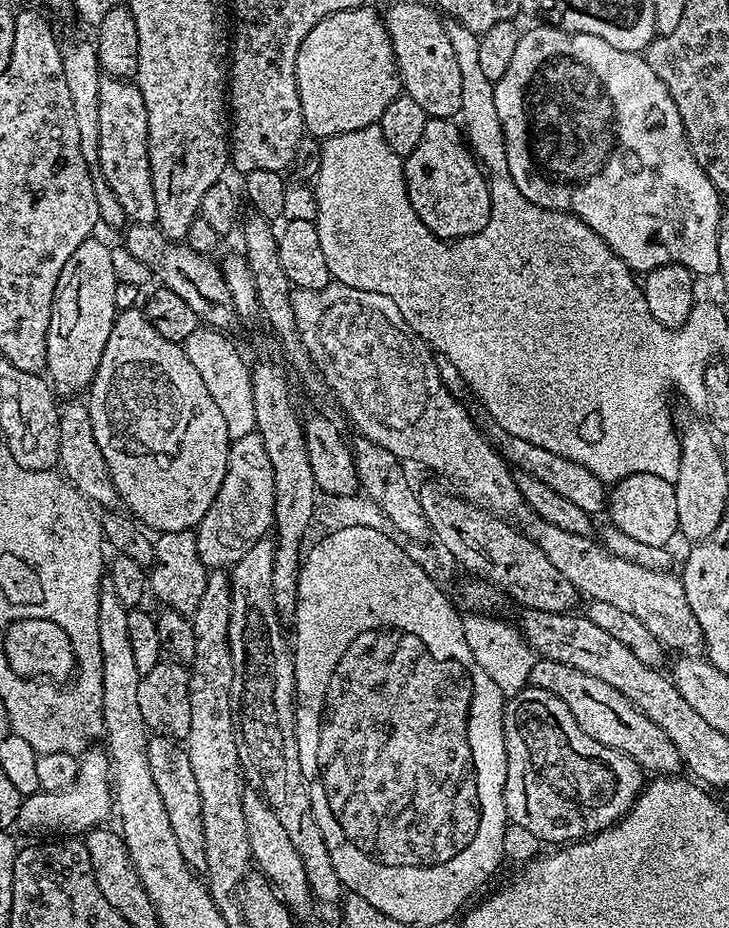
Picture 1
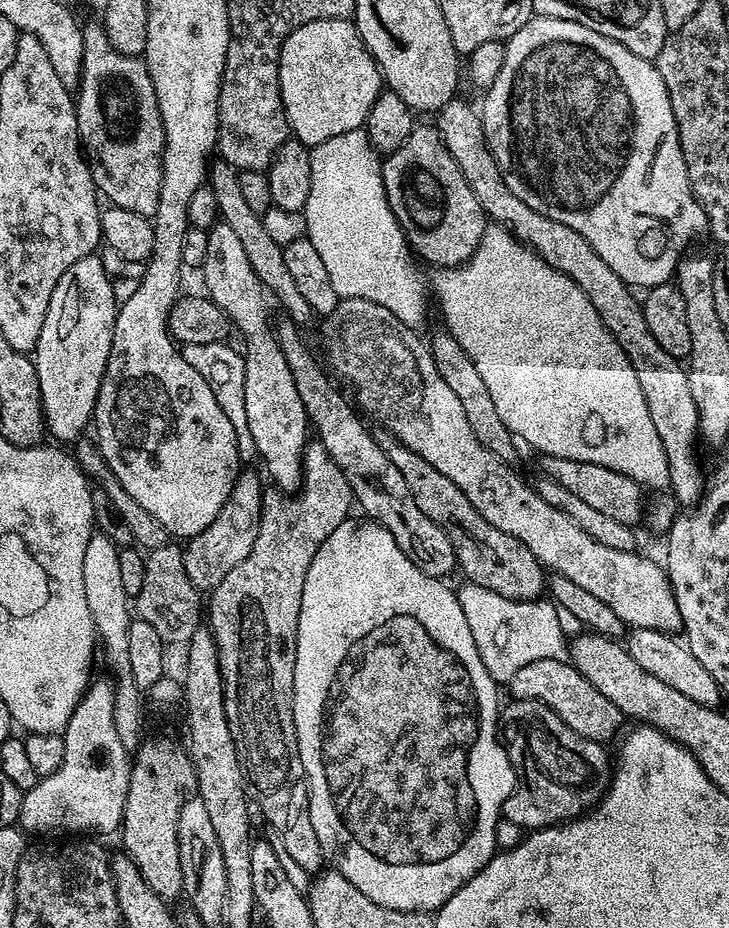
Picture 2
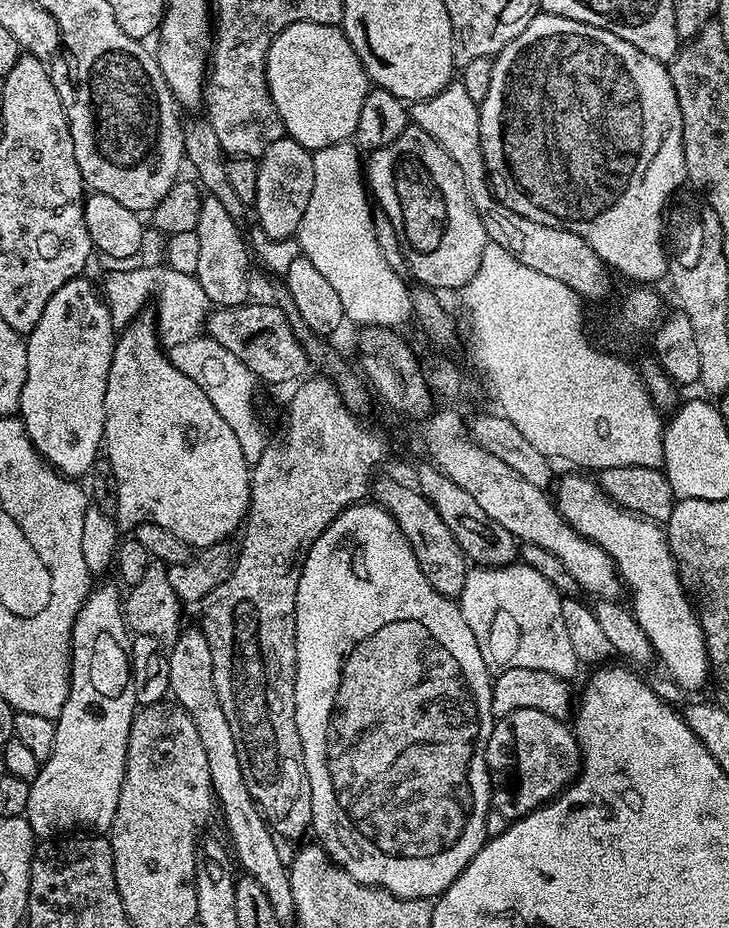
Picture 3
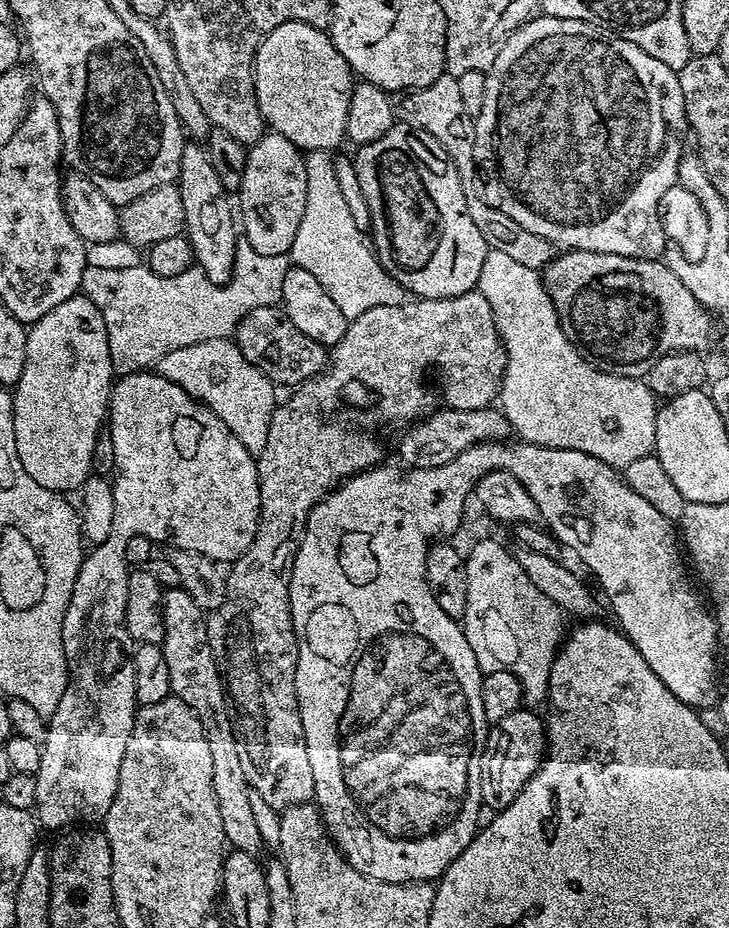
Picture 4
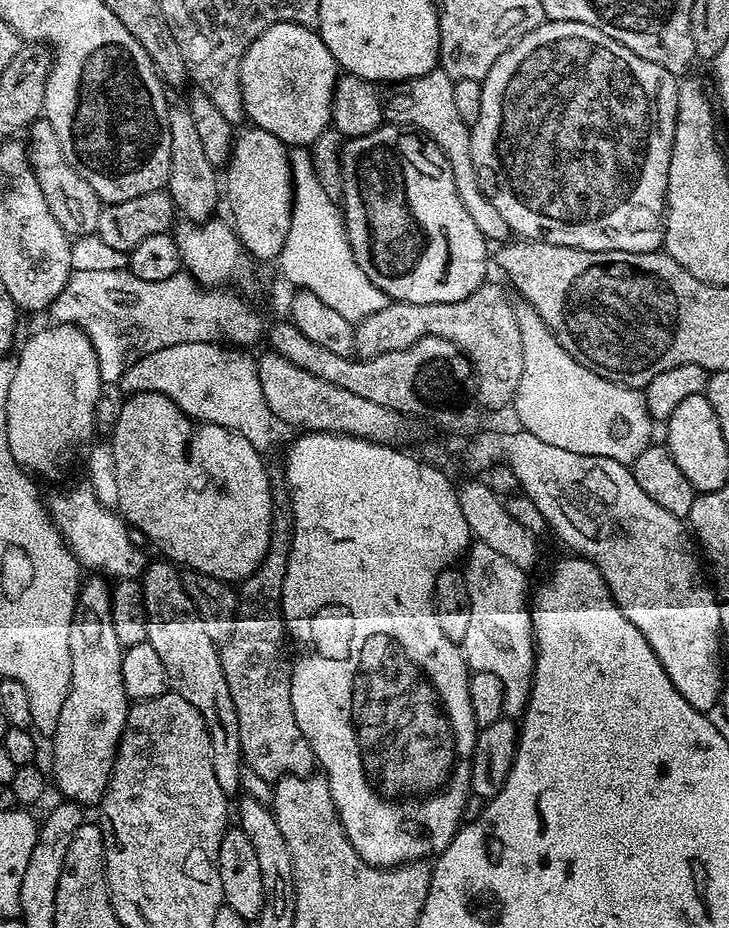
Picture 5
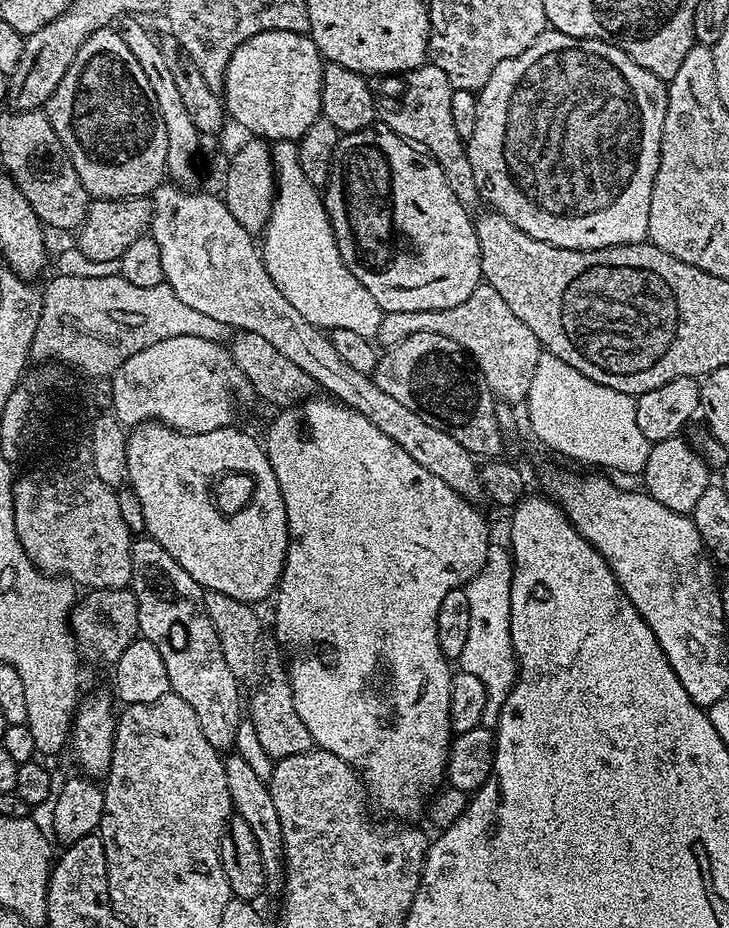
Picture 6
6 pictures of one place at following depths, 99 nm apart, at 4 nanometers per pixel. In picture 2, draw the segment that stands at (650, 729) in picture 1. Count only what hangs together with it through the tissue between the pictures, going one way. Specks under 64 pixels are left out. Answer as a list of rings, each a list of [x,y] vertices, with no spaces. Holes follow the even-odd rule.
[[[542,658],[539,662],[529,662],[508,680],[506,691],[512,700],[537,700],[550,706],[550,710],[554,710],[574,734],[582,734],[582,738],[608,742],[619,730],[620,723],[626,720],[618,706],[614,706],[606,694],[598,694],[598,690],[594,690],[594,686],[590,686],[590,682],[586,682],[583,674],[568,660]]]

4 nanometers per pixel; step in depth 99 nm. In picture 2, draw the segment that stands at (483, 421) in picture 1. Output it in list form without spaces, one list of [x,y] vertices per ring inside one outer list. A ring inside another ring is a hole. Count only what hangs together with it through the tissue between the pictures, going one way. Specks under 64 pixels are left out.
[[[541,455],[540,468],[545,477],[558,482],[563,489],[570,490],[580,501],[585,501],[593,509],[631,526],[638,525],[646,512],[646,499],[644,500],[645,489],[641,481],[630,478],[627,472],[619,472],[613,468],[607,468],[603,462],[582,462],[574,458],[558,458],[557,456]]]

